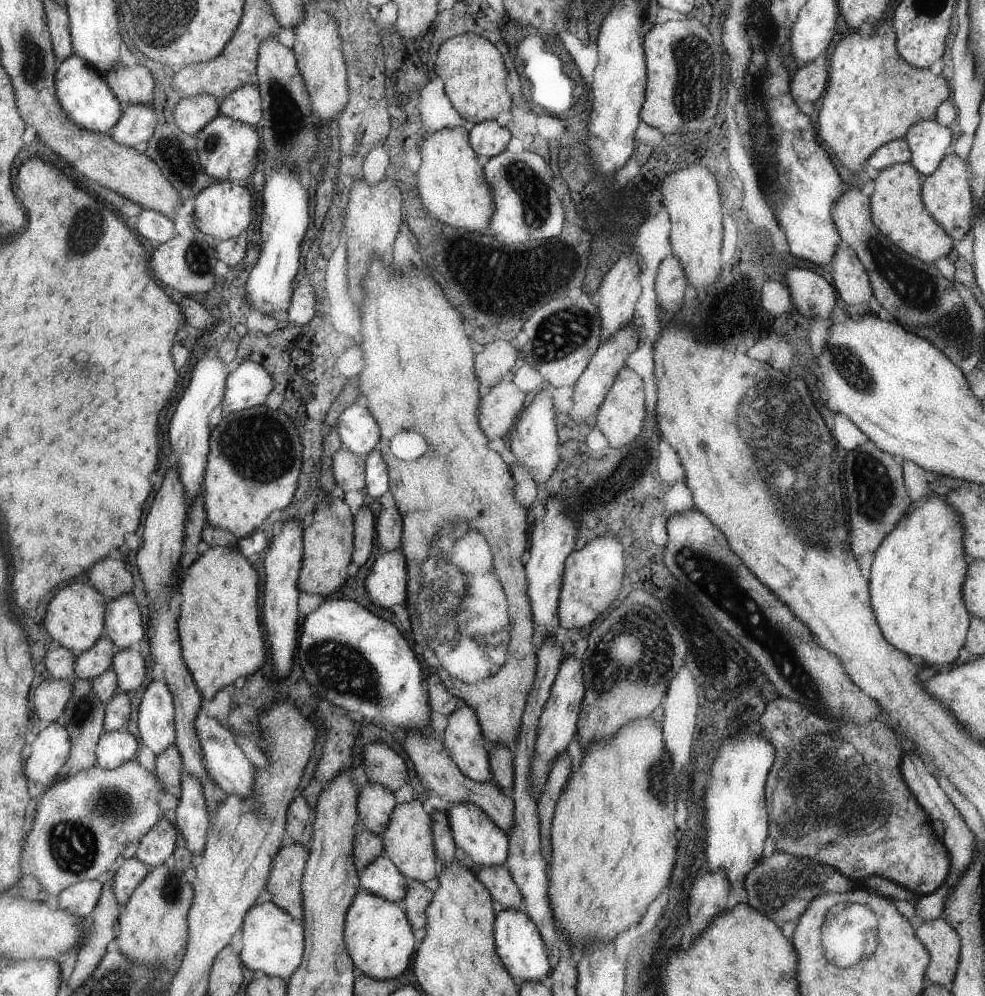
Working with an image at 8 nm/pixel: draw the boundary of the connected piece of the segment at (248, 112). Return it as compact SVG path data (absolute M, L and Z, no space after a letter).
M247 84L231 92L220 103L221 114L246 124L258 126L258 122L263 120L262 114L266 114L262 112L263 102L260 102L258 87Z

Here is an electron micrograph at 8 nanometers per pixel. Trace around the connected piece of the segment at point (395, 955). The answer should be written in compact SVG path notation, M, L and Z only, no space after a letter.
M365 889L355 896L347 912L347 951L351 952L356 968L374 980L397 980L410 966L410 958L416 948L416 940L406 918L395 902L388 902L384 897L376 896Z

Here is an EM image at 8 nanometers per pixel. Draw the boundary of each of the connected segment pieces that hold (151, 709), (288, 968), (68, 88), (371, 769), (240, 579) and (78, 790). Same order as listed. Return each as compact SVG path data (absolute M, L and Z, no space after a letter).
M152 680L138 706L140 738L156 755L174 744L174 705L167 682Z
M266 899L252 908L244 919L243 948L239 954L243 966L268 976L290 978L298 968L298 950L304 950L304 926L285 909Z
M73 54L61 61L56 71L56 88L59 89L60 104L67 110L68 116L84 130L109 134L122 118L123 102L108 84L107 78L83 57Z
M384 742L366 744L362 750L363 768L368 780L397 792L410 782L408 766L402 756Z
M207 524L202 530L202 540L210 548L204 554L198 555L198 560L188 568L180 583L181 603L179 606L178 630L182 646L183 659L187 663L195 684L207 701L223 690L224 686L232 684L238 676L254 674L266 660L266 646L264 634L260 630L260 608L258 608L258 574L246 562L246 557L237 547L238 539L227 530L214 528Z
M137 760L112 770L97 765L56 781L56 784L47 787L45 794L40 797L40 816L36 816L35 827L24 840L24 850L30 858L31 869L8 892L15 897L55 905L60 892L66 887L82 880L97 879L105 872L109 873L124 859L123 854L130 844L138 844L143 836L159 826L164 817L164 810L160 808L159 793L162 792L165 792L164 786L159 778Z

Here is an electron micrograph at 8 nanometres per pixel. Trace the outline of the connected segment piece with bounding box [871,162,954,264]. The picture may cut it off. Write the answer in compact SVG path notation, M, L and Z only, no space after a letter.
M898 163L879 172L875 179L875 188L872 192L871 209L872 220L879 227L879 231L887 234L890 239L910 256L920 259L928 264L933 264L942 256L952 252L952 237L930 216L926 210L922 198L923 177L915 165L910 163Z

